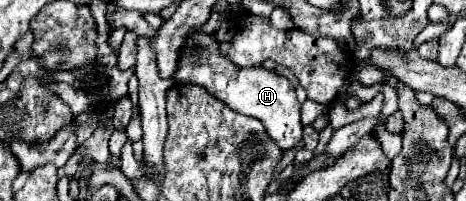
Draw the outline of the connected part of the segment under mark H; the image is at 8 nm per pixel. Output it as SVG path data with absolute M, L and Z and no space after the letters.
M201 30L193 32L187 38L185 50L181 52L181 64L177 74L173 76L177 82L187 82L187 84L197 84L209 90L215 98L225 102L231 110L243 114L243 116L253 116L263 122L267 136L277 142L277 146L285 152L295 148L301 142L303 136L303 124L299 118L301 104L295 96L295 88L291 82L273 70L265 70L261 66L257 68L245 68L237 70L221 52L219 52L219 42L203 34Z

